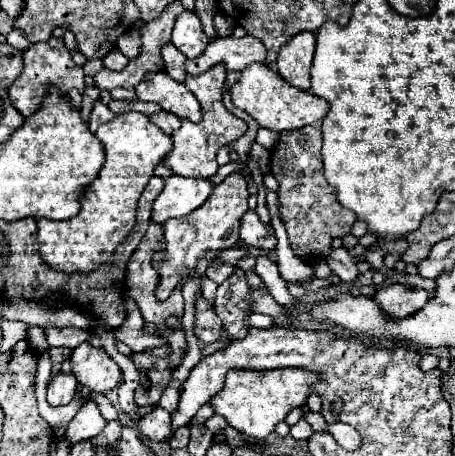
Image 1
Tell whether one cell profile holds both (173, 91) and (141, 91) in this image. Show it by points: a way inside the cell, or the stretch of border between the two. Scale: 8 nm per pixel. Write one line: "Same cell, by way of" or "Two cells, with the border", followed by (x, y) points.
Same cell, by way of (157, 92)

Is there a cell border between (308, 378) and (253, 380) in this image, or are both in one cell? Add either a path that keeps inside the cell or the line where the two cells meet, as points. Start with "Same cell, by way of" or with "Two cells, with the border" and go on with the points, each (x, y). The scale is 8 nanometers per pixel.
Same cell, by way of (279, 388)

